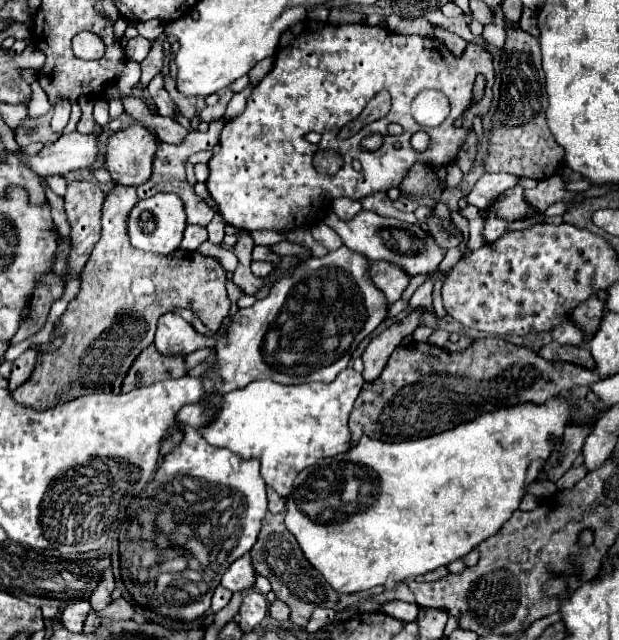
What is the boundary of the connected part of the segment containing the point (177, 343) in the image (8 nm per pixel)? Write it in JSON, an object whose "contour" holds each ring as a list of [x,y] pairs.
{"contour":[[[168,312],[158,320],[154,344],[156,344],[158,352],[162,352],[162,354],[182,354],[182,356],[186,356],[186,354],[190,354],[198,348],[214,346],[216,340],[226,334],[230,322],[232,322],[232,316],[226,316],[220,332],[216,332],[214,336],[202,336],[184,318],[180,318],[174,312]]]}

